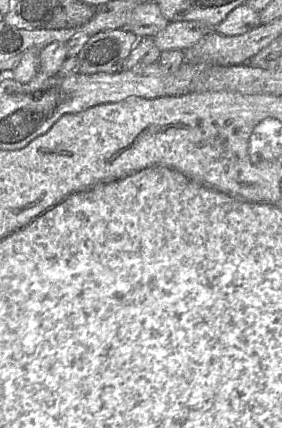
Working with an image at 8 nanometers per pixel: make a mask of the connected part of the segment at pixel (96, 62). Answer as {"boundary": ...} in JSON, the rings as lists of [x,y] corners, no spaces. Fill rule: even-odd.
{"boundary":[[[112,29],[97,33],[77,54],[79,73],[115,73],[122,66],[139,37],[126,29]]]}

